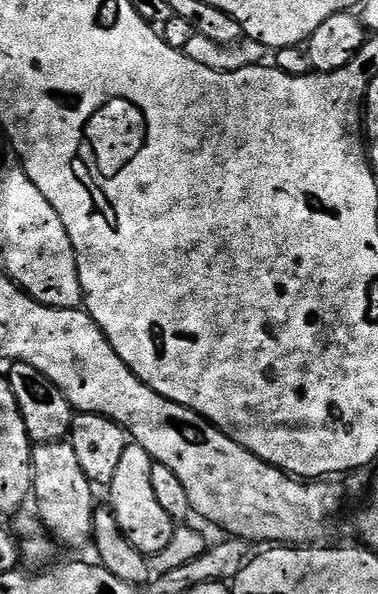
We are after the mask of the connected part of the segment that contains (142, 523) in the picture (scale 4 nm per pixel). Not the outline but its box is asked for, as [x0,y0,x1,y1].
[106,441,177,557]

